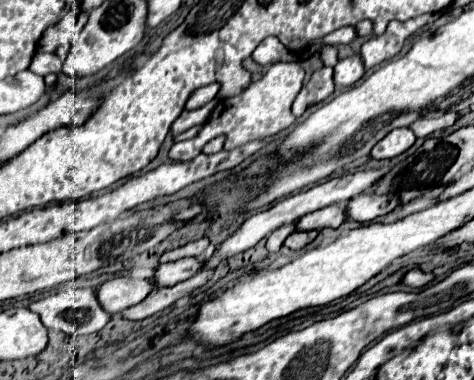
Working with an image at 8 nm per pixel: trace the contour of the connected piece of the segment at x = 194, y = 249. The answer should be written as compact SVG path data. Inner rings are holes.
M202 238L202 240L190 242L190 244L186 244L186 246L182 246L182 248L164 252L164 254L160 256L160 262L162 262L162 264L164 264L164 262L174 262L174 260L180 260L180 258L186 258L186 256L196 256L196 258L198 258L198 256L204 254L206 248L208 248L208 240Z

